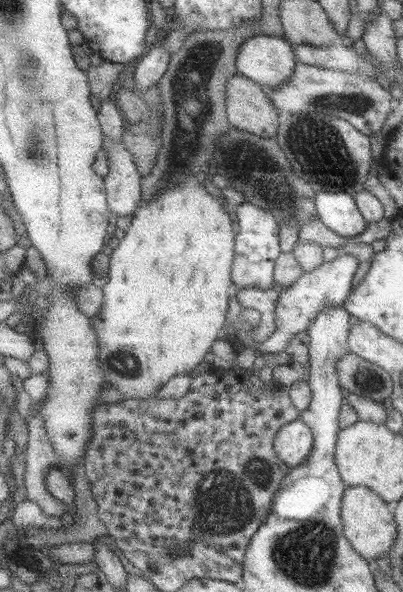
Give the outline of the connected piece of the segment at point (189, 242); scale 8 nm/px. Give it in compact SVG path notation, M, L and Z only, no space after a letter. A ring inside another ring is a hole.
M195 176L190 177L188 181L184 181L177 188L163 190L157 200L153 200L151 204L147 204L135 213L128 234L121 240L121 244L111 255L111 279L103 287L106 295L105 305L100 311L100 315L92 319L100 337L101 353L99 357L103 377L106 377L106 383L109 383L110 386L120 389L127 400L151 399L157 396L174 377L191 373L203 361L207 361L215 342L224 338L227 319L229 319L227 315L229 315L229 309L231 309L231 292L235 287L233 271L235 257L237 257L237 238L235 215L231 217L227 207L215 195L211 195L204 185L199 183L198 177Z

